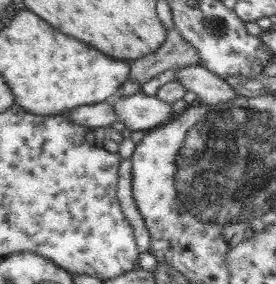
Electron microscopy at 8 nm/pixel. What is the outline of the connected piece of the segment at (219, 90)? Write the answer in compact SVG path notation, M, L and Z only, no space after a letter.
M200 65L187 66L178 71L174 81L182 83L186 91L196 93L202 104L215 106L239 96L224 78L220 78Z

